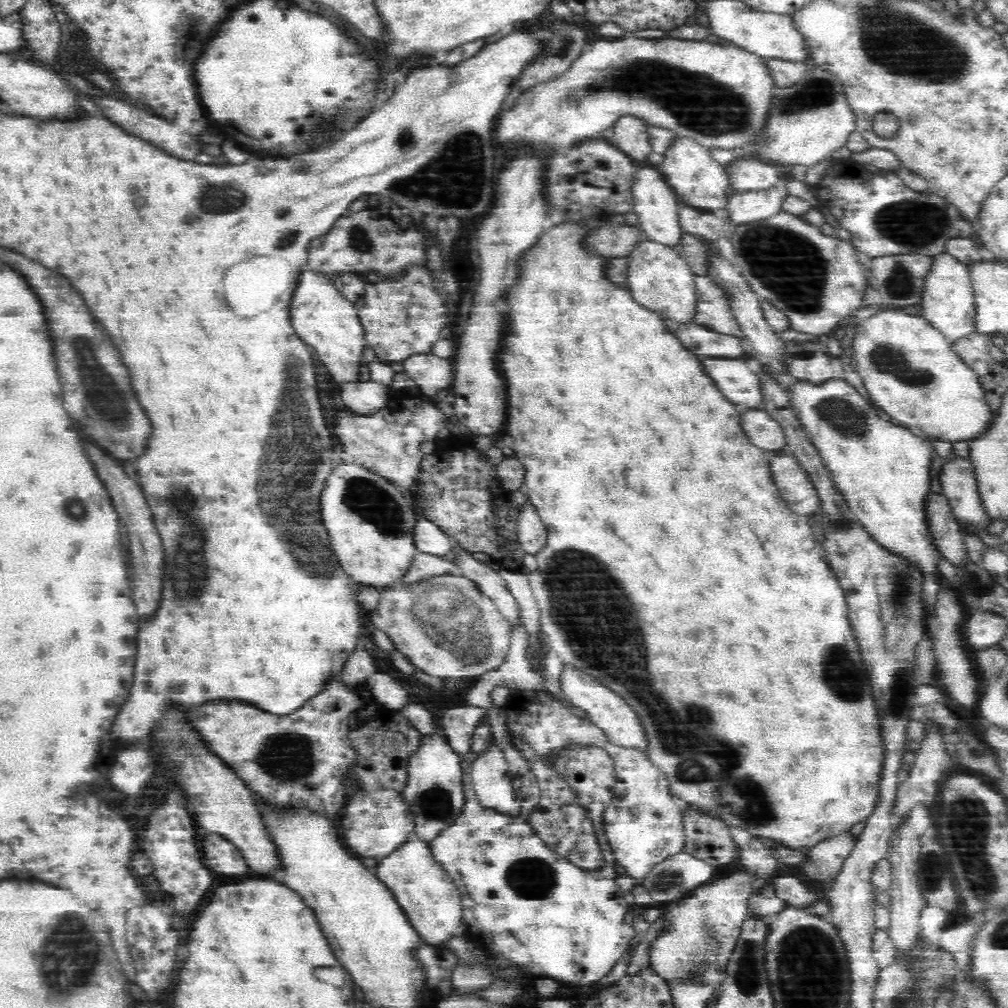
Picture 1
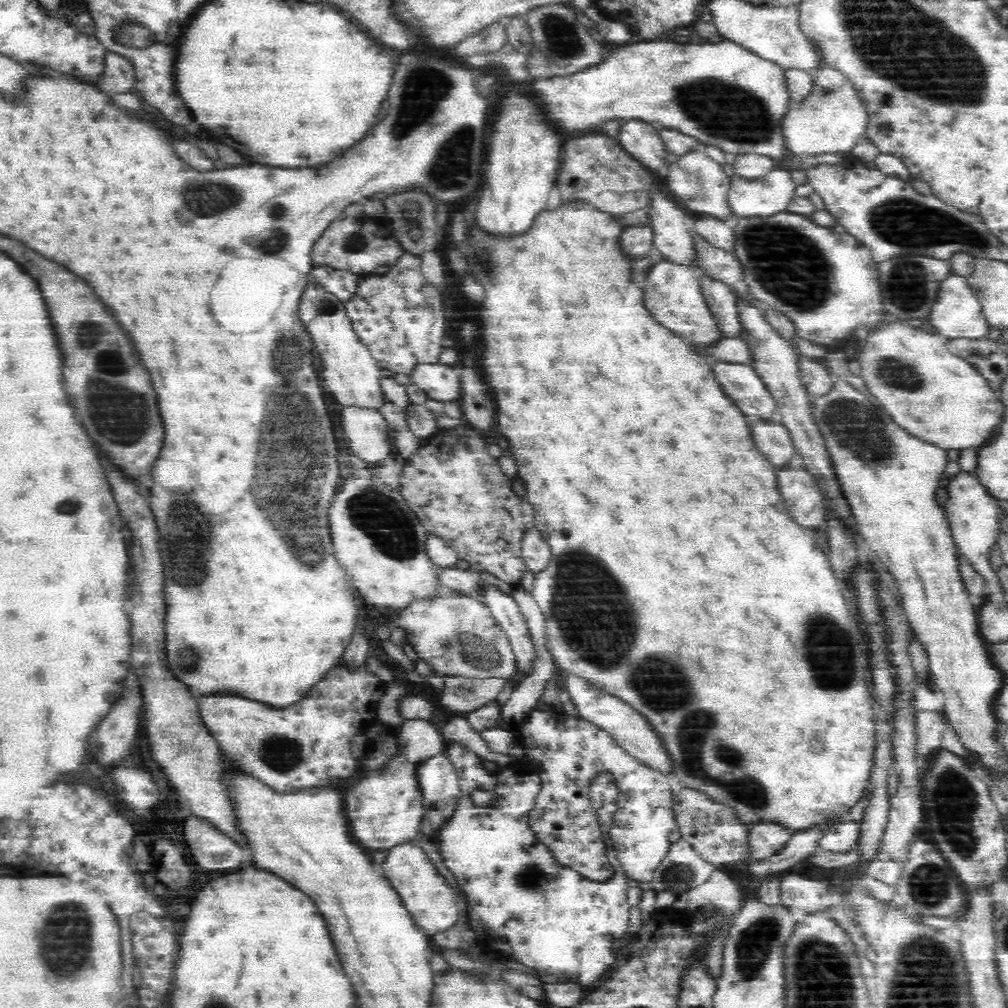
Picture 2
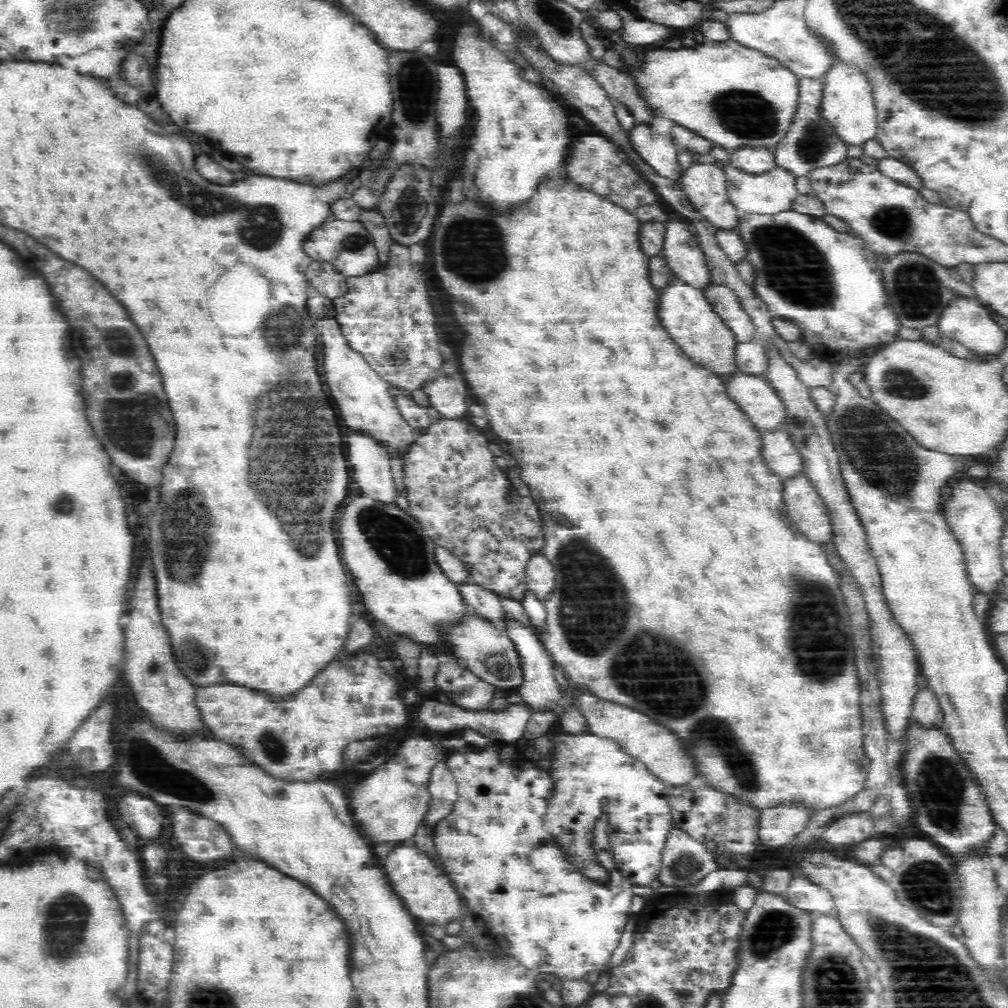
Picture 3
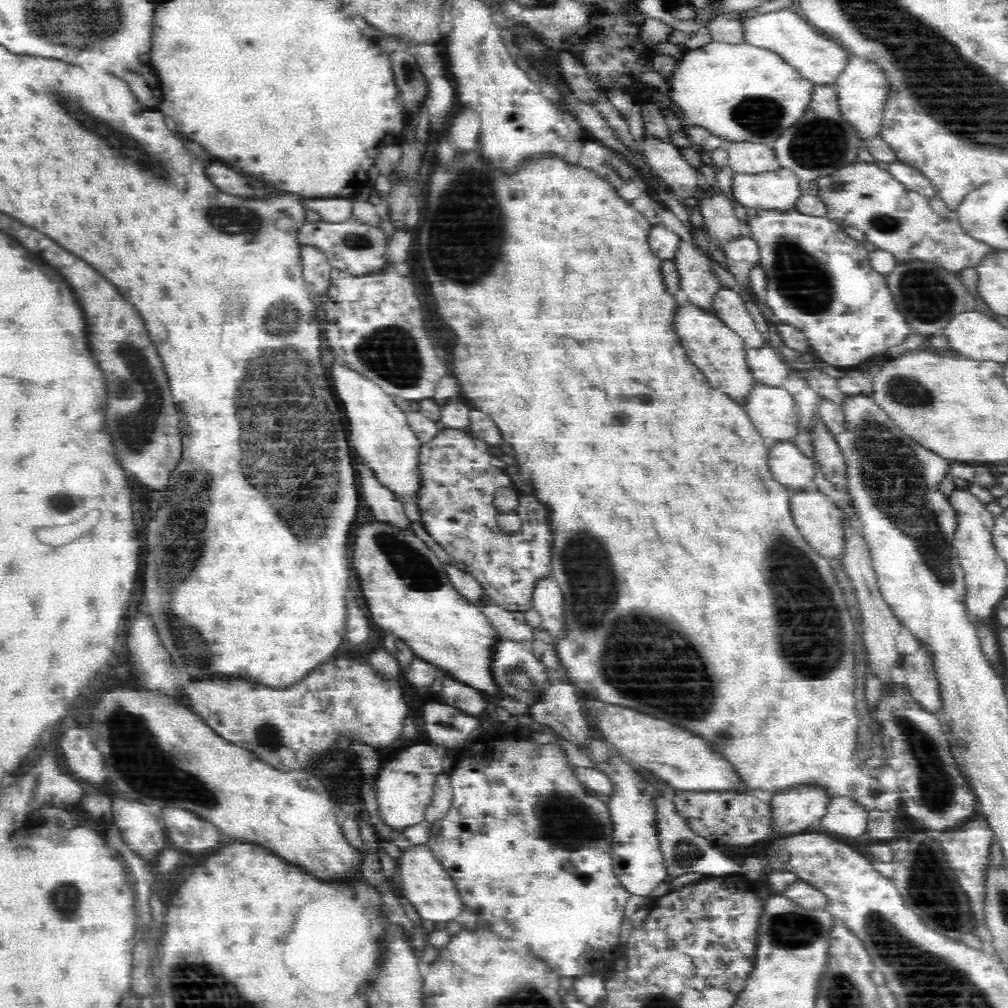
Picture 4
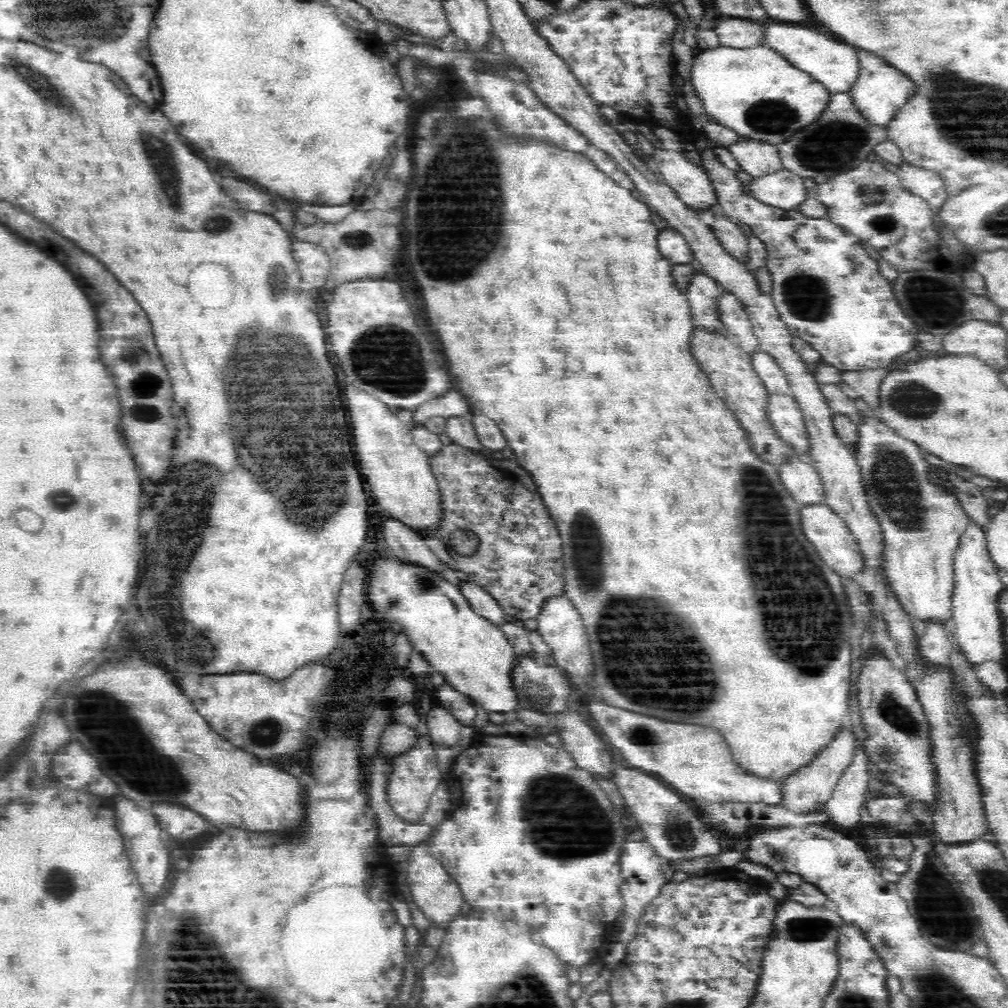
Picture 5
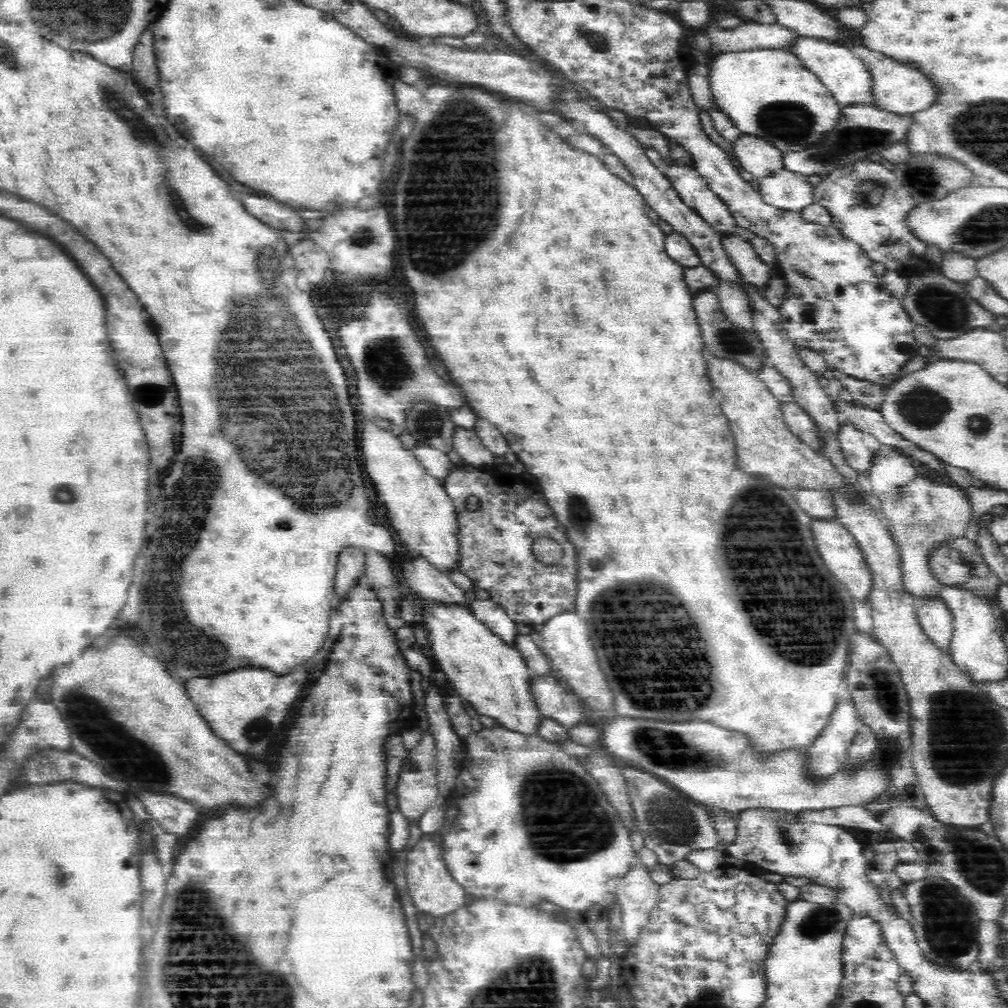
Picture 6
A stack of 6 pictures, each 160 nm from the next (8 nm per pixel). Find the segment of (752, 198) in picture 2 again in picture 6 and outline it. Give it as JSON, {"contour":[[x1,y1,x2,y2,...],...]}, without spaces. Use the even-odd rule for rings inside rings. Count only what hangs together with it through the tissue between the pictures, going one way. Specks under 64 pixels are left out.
{"contour":[[786,169,759,179,758,191,765,204,788,212,798,213,815,204,809,176]]}

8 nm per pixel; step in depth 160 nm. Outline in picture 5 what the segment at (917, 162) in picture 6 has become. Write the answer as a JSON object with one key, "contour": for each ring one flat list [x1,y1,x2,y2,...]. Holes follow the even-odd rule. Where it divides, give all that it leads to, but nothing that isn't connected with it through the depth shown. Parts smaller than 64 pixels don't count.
{"contour":[[903,162,900,170,896,166,888,166,888,168,894,170,903,188,922,198,934,212,952,196,948,192,945,178,935,170,928,170,908,162]]}

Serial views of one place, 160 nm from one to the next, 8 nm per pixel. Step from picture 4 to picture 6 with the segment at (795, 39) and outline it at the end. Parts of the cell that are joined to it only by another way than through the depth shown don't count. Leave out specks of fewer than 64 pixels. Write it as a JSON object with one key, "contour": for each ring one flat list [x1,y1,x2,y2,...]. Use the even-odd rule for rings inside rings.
{"contour":[[800,37,792,46,798,58,826,85,842,108,854,105,874,105,874,77,861,60,854,57,846,45,822,39]]}

